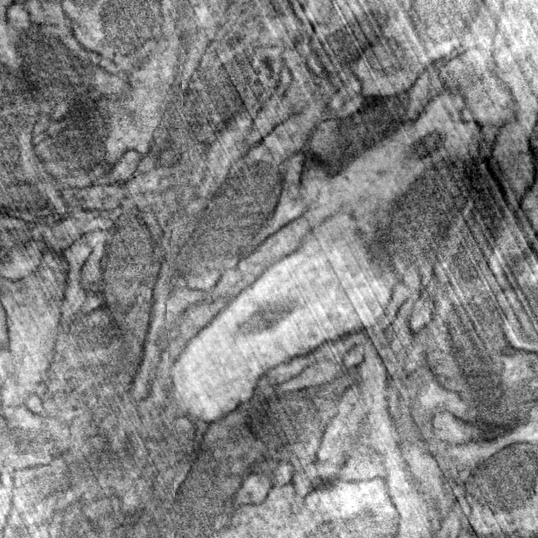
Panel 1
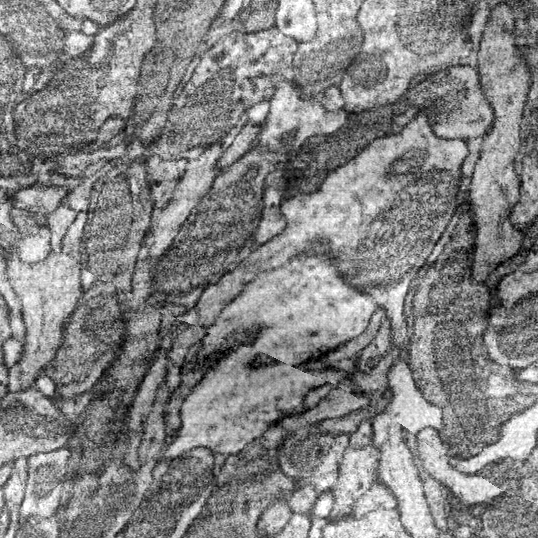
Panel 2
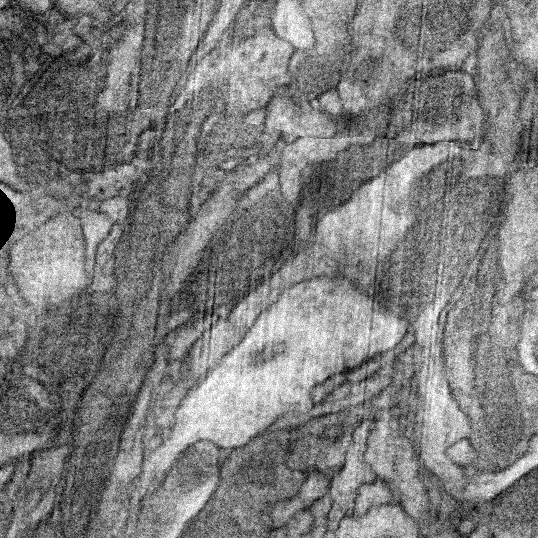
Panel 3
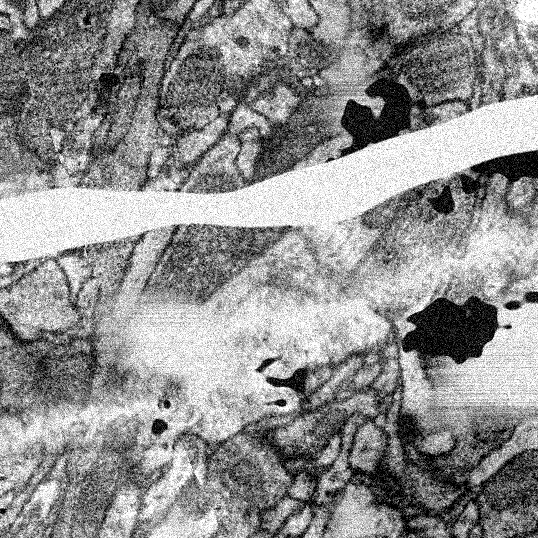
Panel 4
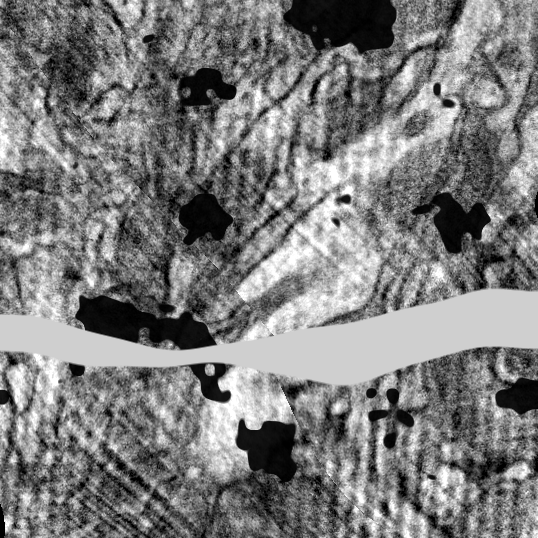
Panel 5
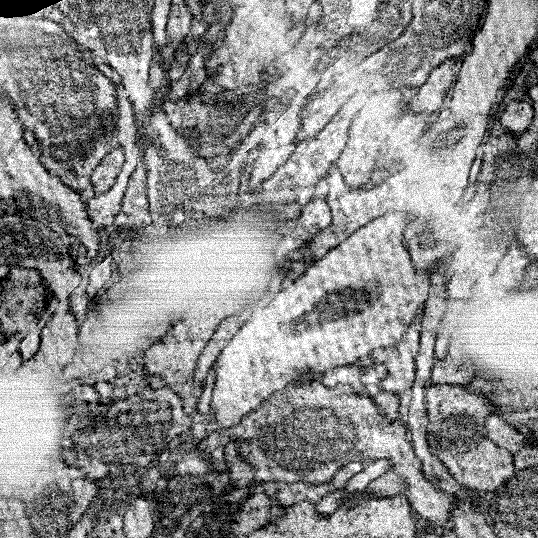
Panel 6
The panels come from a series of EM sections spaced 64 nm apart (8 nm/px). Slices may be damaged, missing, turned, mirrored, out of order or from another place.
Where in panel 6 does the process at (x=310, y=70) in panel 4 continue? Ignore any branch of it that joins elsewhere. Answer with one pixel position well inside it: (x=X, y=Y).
(x=347, y=36)

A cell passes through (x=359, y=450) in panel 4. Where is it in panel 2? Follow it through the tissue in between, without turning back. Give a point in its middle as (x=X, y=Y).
(x=395, y=470)

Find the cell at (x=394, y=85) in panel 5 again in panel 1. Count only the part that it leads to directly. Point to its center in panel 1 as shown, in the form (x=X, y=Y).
(x=418, y=93)

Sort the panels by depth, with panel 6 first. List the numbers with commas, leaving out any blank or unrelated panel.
6, 5, 1, 2, 3, 4

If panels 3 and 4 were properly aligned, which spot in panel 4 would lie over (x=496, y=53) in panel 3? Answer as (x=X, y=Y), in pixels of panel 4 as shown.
(x=494, y=11)

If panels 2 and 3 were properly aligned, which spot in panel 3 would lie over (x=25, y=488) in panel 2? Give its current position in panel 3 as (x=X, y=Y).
(x=29, y=483)

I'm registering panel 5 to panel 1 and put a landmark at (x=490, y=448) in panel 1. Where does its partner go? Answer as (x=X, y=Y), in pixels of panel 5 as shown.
(x=476, y=489)

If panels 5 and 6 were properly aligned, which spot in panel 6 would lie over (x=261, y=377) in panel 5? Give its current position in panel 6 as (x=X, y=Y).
(x=267, y=337)

